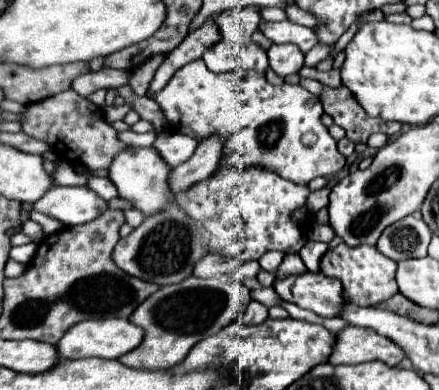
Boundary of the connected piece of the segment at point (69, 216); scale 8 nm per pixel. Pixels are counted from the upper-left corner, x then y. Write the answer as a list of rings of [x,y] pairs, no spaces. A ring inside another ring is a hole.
[[[53,187],[45,199],[33,203],[33,211],[41,211],[63,225],[81,225],[97,219],[107,209],[107,201],[101,199],[89,187]]]

